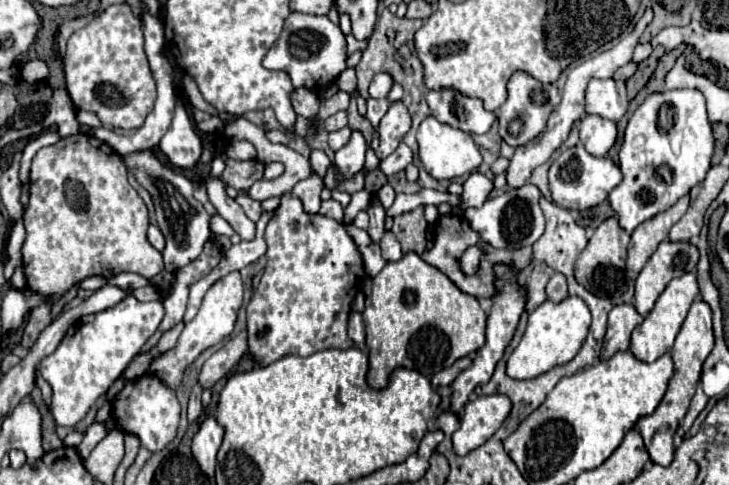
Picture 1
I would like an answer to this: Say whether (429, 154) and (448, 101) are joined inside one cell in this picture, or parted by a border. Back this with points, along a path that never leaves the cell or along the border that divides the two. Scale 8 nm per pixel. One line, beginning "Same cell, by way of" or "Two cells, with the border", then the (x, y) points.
Two cells, with the border (431, 115), (434, 115), (434, 118), (437, 118), (440, 122), (449, 124), (452, 128), (463, 130), (472, 135)

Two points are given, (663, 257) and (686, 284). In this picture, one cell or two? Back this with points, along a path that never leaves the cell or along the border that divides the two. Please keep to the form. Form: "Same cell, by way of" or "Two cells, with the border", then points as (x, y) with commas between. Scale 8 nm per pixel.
Two cells, with the border (644, 317), (652, 311), (660, 294), (664, 292), (666, 286), (674, 278), (680, 277), (685, 272), (696, 275)

